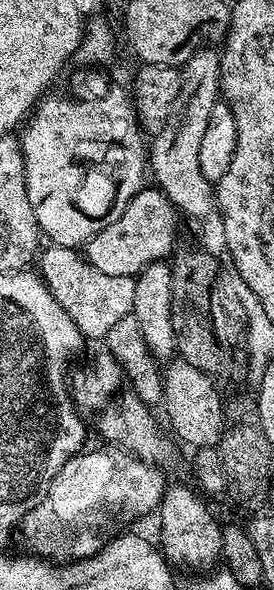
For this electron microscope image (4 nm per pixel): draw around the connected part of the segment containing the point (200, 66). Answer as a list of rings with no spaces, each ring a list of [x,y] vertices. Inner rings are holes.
[[[212,48],[199,50],[187,63],[180,66],[181,86],[177,102],[169,113],[167,123],[152,138],[147,149],[147,169],[155,180],[156,188],[164,193],[176,212],[189,217],[205,217],[215,209],[214,182],[203,175],[199,168],[199,146],[203,131],[207,131],[207,119],[211,119],[211,107],[219,100],[221,91],[221,62]]]

